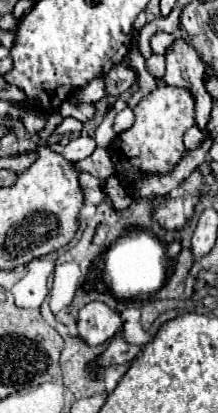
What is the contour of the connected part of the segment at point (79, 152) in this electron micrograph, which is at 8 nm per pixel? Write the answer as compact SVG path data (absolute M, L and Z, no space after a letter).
M79 135L75 139L71 139L69 145L65 145L65 147L61 147L59 143L49 143L49 149L63 153L63 157L67 161L79 161L79 159L89 157L93 153L93 147L95 147L93 137L89 137L89 135Z

